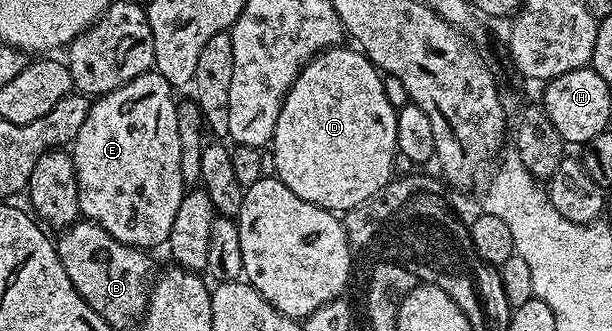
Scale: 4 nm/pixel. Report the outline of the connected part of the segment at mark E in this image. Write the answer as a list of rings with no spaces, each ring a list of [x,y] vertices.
[[[149,71],[114,91],[97,96],[92,101],[90,115],[86,115],[86,123],[82,123],[82,131],[78,131],[76,140],[70,146],[78,183],[80,217],[93,221],[98,227],[102,227],[102,231],[114,235],[114,239],[132,245],[135,249],[152,251],[155,245],[167,246],[170,227],[174,227],[174,215],[178,215],[178,207],[182,207],[182,199],[186,192],[186,186],[182,179],[182,143],[178,139],[178,115],[176,114],[178,101],[177,98],[172,98],[172,93],[174,93],[174,86],[171,83],[162,79],[160,73]]]

